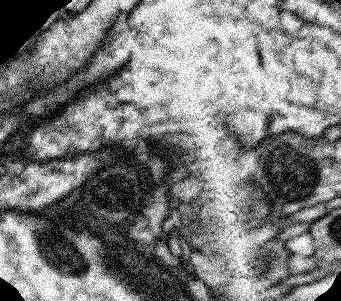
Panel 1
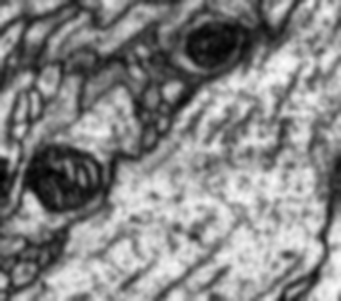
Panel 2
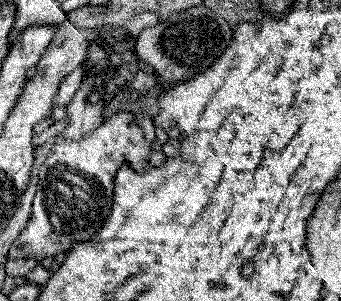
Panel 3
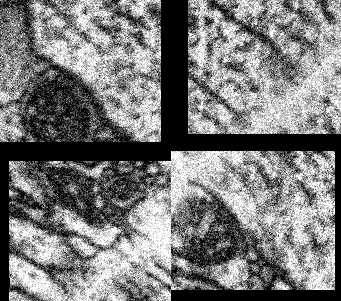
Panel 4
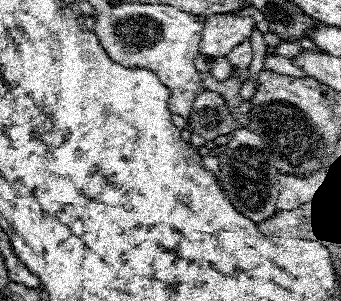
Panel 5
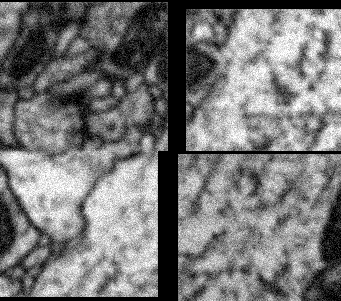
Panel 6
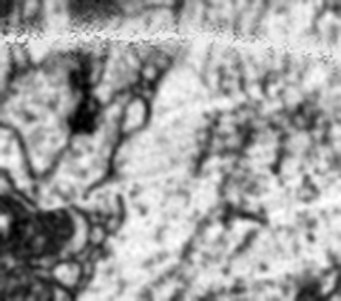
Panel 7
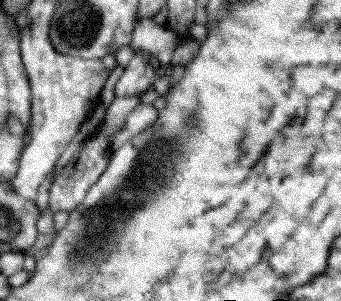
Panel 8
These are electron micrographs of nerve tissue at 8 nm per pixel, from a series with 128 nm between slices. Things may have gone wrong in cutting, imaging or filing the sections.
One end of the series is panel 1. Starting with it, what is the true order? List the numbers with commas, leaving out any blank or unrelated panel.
1, 2, 3, 4, 5, 6, 7, 8

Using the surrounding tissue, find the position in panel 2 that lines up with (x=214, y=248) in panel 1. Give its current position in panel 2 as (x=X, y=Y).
(x=87, y=88)

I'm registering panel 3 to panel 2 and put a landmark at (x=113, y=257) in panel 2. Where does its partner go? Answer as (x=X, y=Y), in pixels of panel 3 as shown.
(x=122, y=285)

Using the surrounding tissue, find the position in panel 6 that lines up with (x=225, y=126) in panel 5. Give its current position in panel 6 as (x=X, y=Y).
(x=141, y=102)

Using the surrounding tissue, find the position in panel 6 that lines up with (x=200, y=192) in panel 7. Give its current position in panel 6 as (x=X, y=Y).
(x=152, y=228)

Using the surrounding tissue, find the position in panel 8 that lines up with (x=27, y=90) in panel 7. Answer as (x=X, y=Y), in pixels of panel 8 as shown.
(x=45, y=85)

